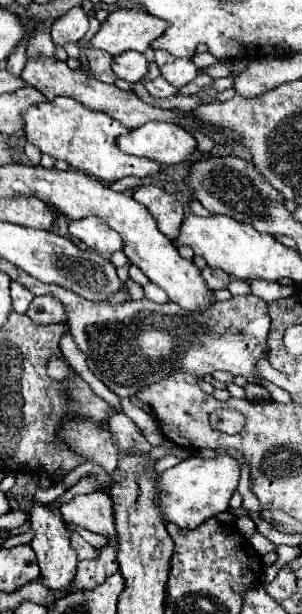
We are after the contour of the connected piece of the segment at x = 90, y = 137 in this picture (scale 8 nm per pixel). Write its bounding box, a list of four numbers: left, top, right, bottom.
[24,96,160,182]

